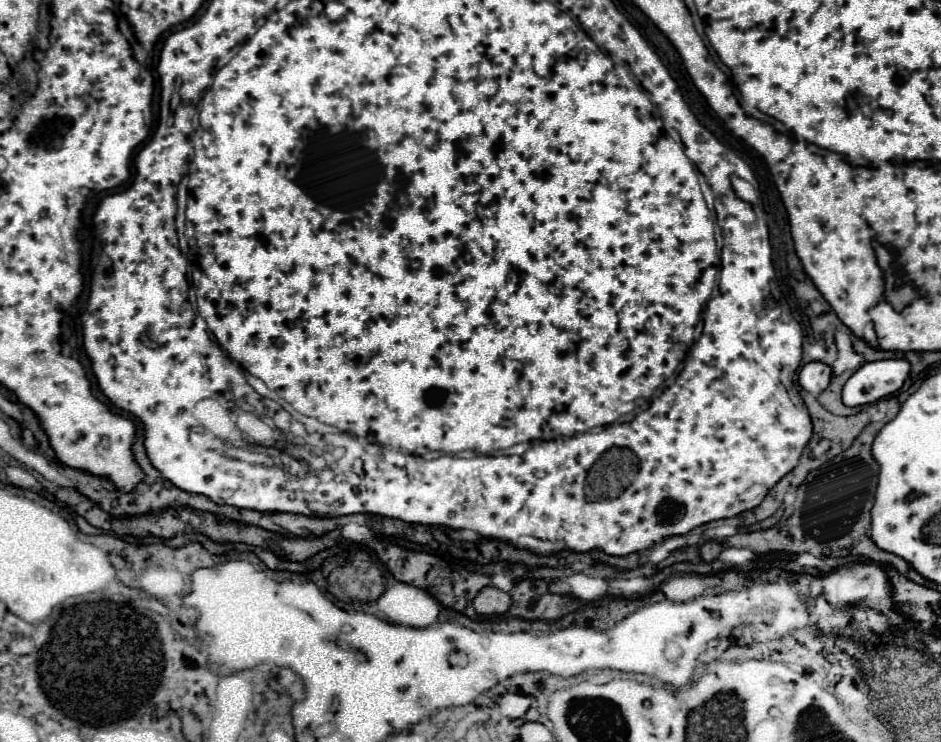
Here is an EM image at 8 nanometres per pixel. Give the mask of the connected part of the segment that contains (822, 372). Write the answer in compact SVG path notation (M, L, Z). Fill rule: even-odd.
M810 362L798 374L800 386L814 396L826 390L826 386L830 384L830 378L832 378L832 368L824 362Z

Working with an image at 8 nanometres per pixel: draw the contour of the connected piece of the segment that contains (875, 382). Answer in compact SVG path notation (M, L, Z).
M894 358L894 360L866 362L844 384L842 400L846 406L872 404L872 402L900 390L904 380L908 378L908 374L910 374L908 360Z

